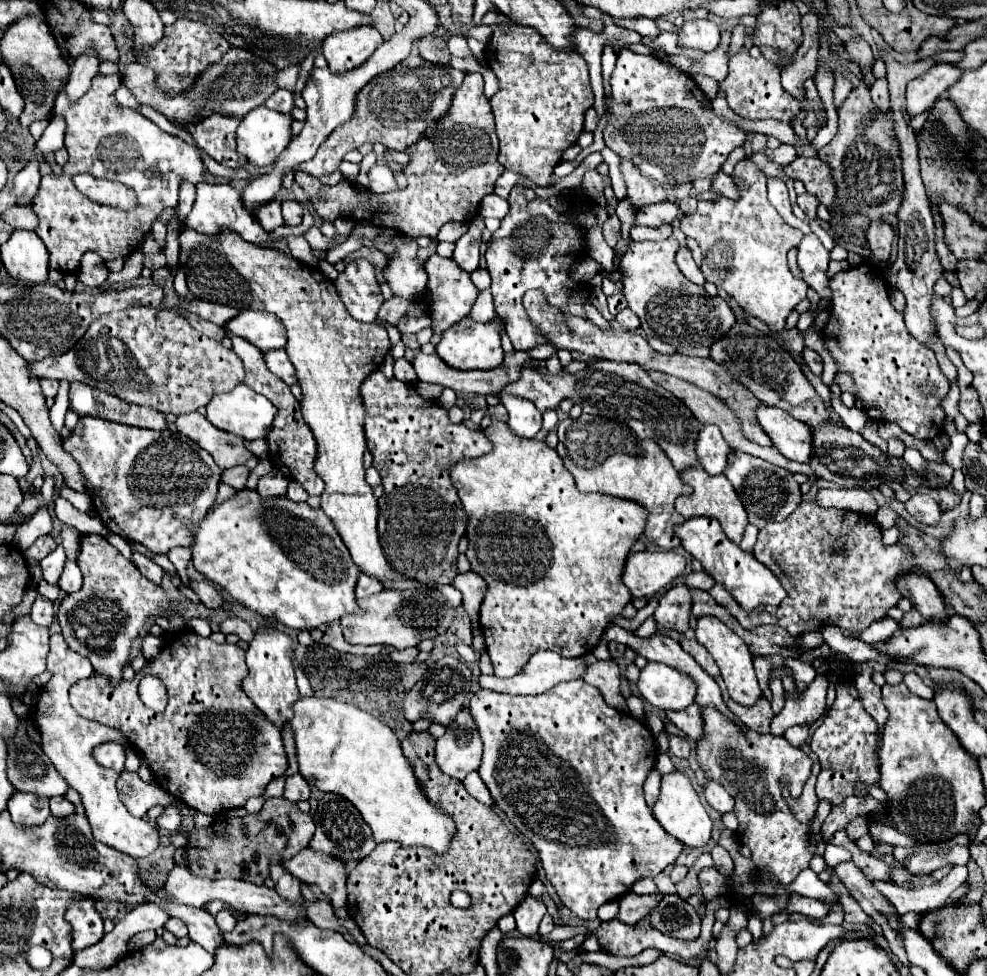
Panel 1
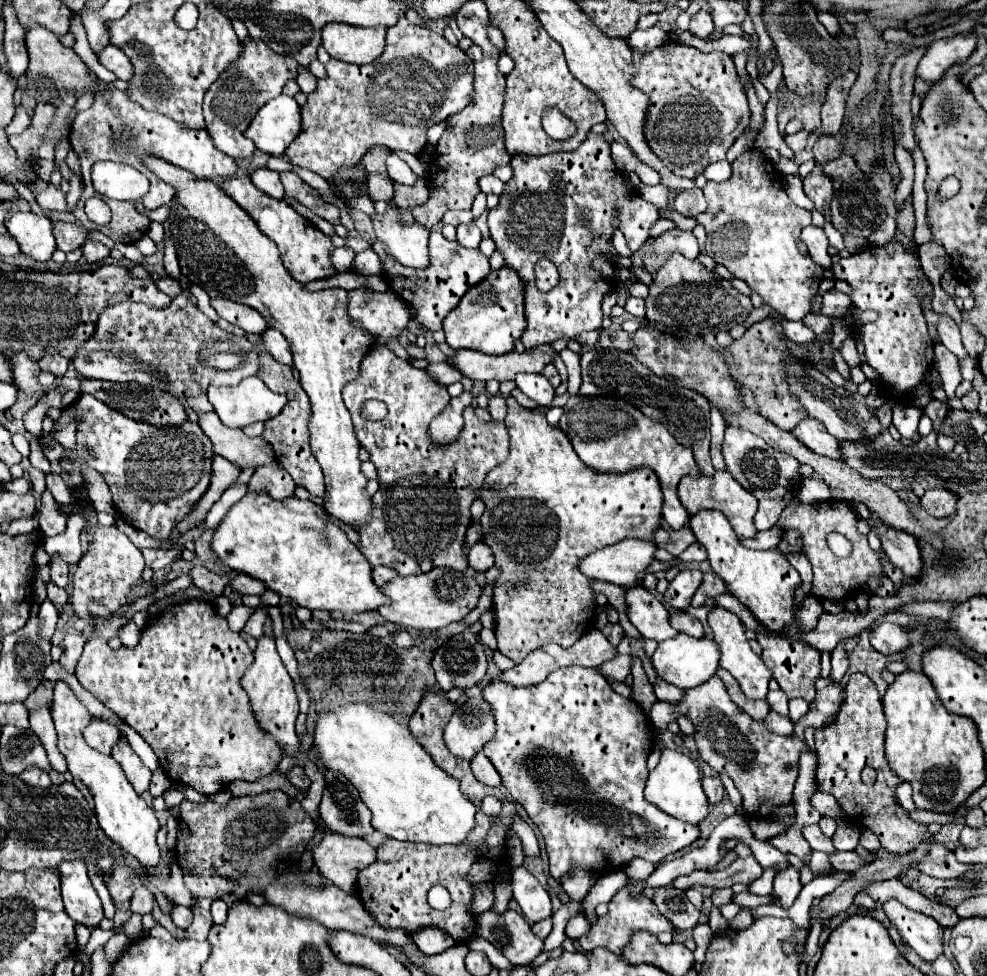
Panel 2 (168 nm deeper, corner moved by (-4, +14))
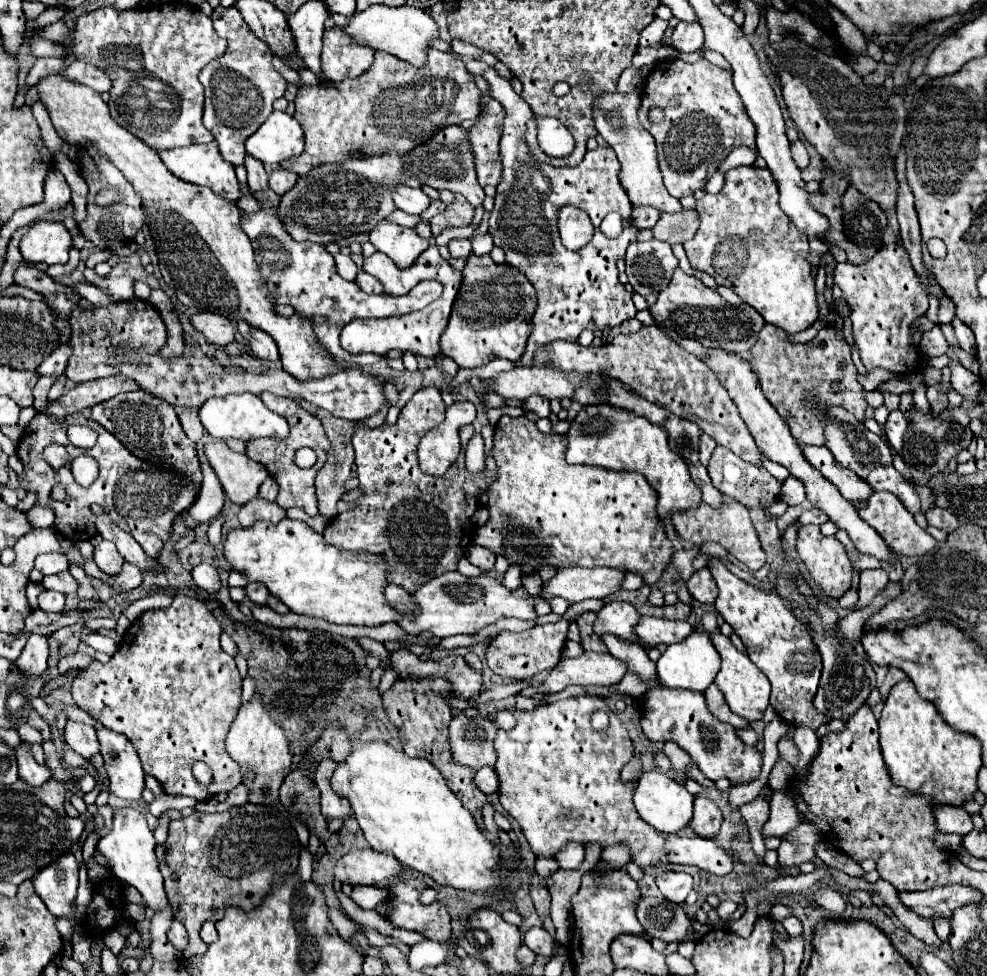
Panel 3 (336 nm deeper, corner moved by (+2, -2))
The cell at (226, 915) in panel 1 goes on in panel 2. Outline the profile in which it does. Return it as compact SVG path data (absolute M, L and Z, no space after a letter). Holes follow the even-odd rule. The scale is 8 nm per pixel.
M216 900L216 902L212 904L214 924L224 924L224 922L226 922L226 912L228 912L228 904L222 902L222 900Z

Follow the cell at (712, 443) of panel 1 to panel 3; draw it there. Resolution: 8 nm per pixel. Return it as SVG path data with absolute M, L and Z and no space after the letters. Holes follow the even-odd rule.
M702 434L702 436L700 436L700 462L702 462L704 466L708 464L714 448L716 448L716 442L714 442L708 434Z

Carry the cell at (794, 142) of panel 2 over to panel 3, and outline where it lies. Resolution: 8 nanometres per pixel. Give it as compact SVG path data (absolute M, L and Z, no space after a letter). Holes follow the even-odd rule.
M800 140L792 144L792 158L800 170L804 170L808 166L808 152Z

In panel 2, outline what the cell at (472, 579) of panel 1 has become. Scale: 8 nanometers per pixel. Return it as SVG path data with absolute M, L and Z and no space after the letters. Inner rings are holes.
M476 542L468 552L468 562L476 572L486 572L488 568L494 566L494 554L486 544Z

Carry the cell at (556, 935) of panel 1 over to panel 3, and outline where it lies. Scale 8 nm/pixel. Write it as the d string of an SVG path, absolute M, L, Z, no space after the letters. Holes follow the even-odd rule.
M662 872L656 878L656 884L660 892L670 900L670 902L684 902L686 896L692 890L692 878L686 872Z

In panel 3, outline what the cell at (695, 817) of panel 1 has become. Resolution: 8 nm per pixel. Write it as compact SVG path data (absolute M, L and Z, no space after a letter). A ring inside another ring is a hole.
M652 770L652 772L644 772L638 778L638 786L634 792L634 806L640 814L640 818L646 824L650 824L652 828L656 828L658 832L676 834L684 828L688 828L690 820L692 820L692 802L694 802L694 796L684 788L684 784L670 778L664 772Z

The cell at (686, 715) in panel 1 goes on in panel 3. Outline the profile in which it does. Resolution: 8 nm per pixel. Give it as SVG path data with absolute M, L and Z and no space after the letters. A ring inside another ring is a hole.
M604 636L602 640L608 646L610 654L614 658L622 660L628 666L630 672L634 672L636 676L642 676L644 682L648 682L648 680L652 680L656 676L656 664L648 658L644 648L640 648L638 644L636 646L630 644L620 636Z

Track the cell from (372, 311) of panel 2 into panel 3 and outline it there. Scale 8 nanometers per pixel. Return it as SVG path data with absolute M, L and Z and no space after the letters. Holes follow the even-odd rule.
M268 210L258 212L244 212L242 214L242 230L250 236L256 262L260 272L268 284L270 300L276 304L292 304L298 314L308 316L314 320L314 332L320 344L340 362L358 364L358 366L372 366L382 360L378 354L350 354L340 346L340 332L342 328L354 318L386 318L392 314L408 314L420 310L434 302L440 292L442 284L436 280L426 280L416 284L408 296L392 298L384 294L366 294L358 288L356 282L348 282L340 278L334 266L334 258L324 250L322 244L314 242L296 242L284 228L280 216L268 214Z

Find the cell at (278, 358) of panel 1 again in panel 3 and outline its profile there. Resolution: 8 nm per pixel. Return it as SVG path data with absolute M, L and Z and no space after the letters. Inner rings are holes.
M256 328L252 330L250 350L252 350L252 354L254 354L256 358L260 358L260 360L268 360L268 362L278 362L278 360L280 360L276 342L272 342L266 332L260 332L260 330L256 330Z

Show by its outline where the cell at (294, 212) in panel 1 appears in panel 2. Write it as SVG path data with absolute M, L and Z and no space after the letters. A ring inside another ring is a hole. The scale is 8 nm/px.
M292 170L282 172L282 174L280 174L280 180L282 180L282 184L284 184L284 190L286 190L286 196L288 196L288 198L294 198L296 192L304 186L302 178L300 178L296 172L292 172Z

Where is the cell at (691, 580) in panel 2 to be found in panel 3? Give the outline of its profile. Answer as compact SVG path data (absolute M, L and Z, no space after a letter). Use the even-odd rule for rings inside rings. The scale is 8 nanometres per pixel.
M702 568L700 572L694 572L692 578L686 582L686 588L690 592L690 596L702 604L710 604L716 600L718 596L718 588L716 588L716 582L712 578L712 574Z

